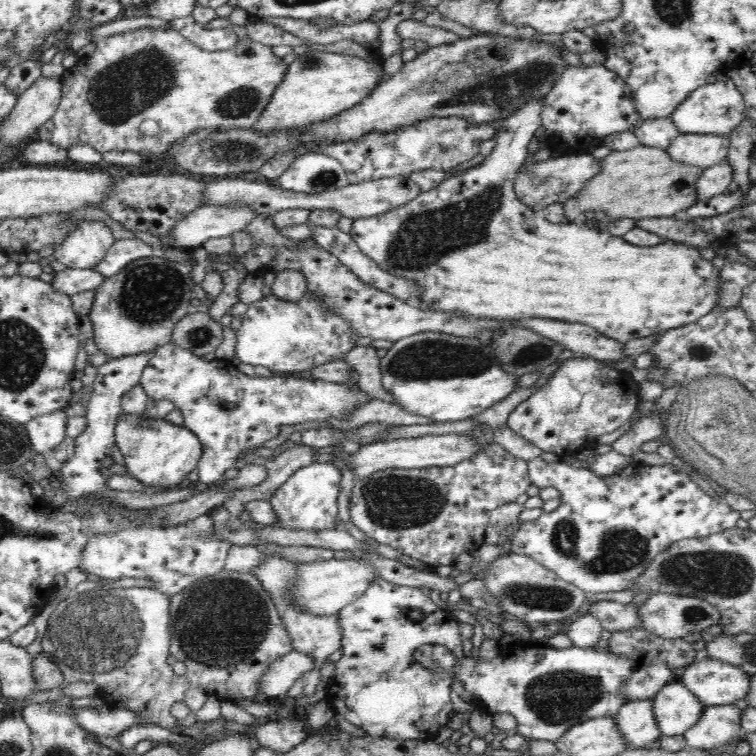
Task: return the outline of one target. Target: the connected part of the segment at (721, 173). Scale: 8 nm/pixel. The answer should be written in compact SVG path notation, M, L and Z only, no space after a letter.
M728 160L720 165L714 165L704 169L700 174L700 180L696 184L698 201L713 198L714 196L728 192L728 186L734 180L734 171L728 164Z

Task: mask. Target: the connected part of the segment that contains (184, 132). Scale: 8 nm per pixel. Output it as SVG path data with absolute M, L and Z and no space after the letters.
M216 17L212 22L206 25L208 30L214 29L230 29L233 28L236 36L239 37L239 42L236 46L228 48L228 50L218 50L214 52L208 52L202 50L199 46L196 46L193 42L190 42L187 38L184 38L177 30L173 28L169 29L156 29L150 27L144 27L142 29L134 31L126 31L125 33L118 33L112 36L96 39L95 51L91 55L86 55L79 58L80 62L71 68L66 69L61 74L62 81L62 98L60 106L56 110L56 114L50 122L46 122L42 128L38 130L40 139L42 141L49 141L54 145L70 149L73 145L83 143L88 146L92 146L96 151L100 153L110 151L120 152L136 152L144 158L145 161L152 160L154 156L162 158L170 151L170 146L176 142L176 140L182 140L186 136L190 136L195 130L226 130L226 129L250 129L258 118L261 118L266 106L269 106L270 97L273 95L274 90L282 82L285 77L288 65L282 61L282 58L272 53L272 47L260 44L255 40L249 38L249 34L246 33L245 26L233 25L227 17Z

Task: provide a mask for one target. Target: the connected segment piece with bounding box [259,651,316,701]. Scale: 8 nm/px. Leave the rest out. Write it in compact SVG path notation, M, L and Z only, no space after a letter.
M290 652L266 670L266 674L259 679L259 692L273 701L274 698L289 692L294 682L306 672L312 671L316 666L312 655Z

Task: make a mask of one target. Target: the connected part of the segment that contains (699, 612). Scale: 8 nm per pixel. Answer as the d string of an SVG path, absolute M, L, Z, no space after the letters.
M654 594L640 607L641 628L662 638L684 638L694 632L720 624L722 615L710 603L692 596Z

